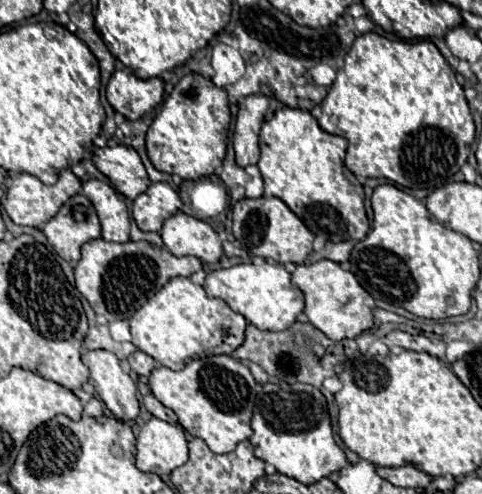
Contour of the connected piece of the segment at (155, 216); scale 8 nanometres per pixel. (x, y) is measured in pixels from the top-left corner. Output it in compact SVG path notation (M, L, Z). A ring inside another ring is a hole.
M150 183L150 187L134 199L132 215L142 231L160 231L164 219L180 209L182 201L168 183Z

